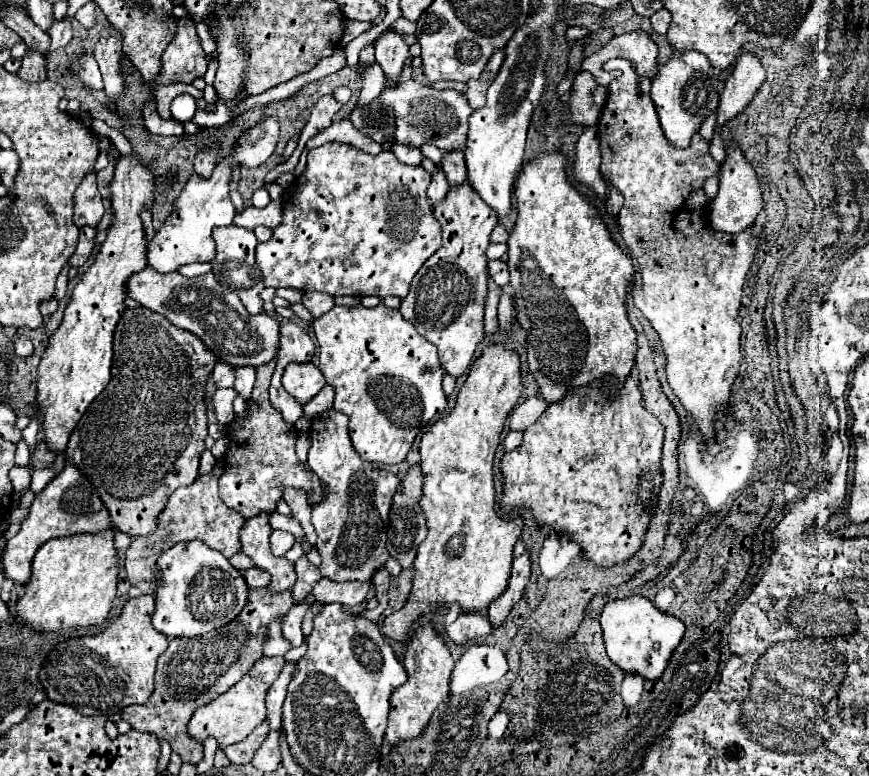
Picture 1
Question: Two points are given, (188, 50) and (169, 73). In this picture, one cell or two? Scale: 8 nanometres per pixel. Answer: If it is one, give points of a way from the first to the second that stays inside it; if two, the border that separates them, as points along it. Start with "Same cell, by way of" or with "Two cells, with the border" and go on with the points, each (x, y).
Same cell, by way of (180, 64)

